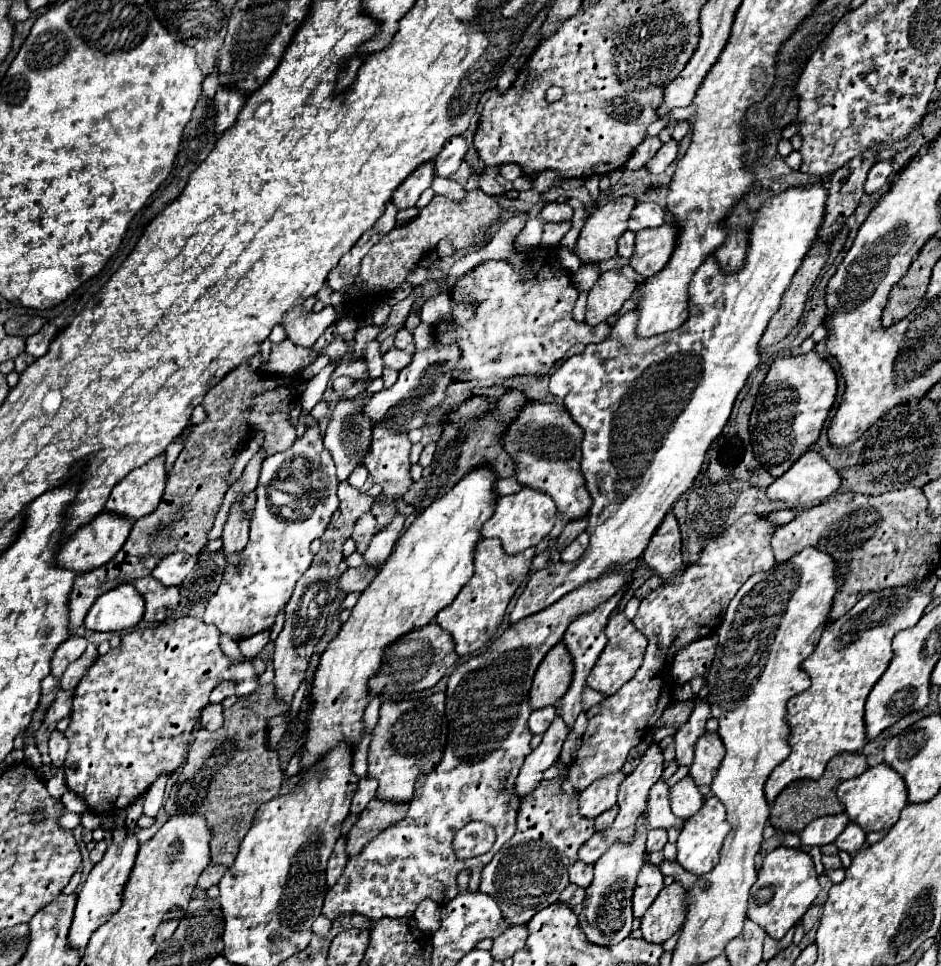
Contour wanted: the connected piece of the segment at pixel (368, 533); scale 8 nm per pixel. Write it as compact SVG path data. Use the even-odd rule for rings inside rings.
M369 512L369 514L363 514L357 522L355 522L355 526L353 526L353 534L351 534L351 538L353 538L353 542L357 544L357 552L365 552L365 548L367 548L367 544L371 542L371 538L375 536L375 532L377 532L377 522L375 522L375 516Z

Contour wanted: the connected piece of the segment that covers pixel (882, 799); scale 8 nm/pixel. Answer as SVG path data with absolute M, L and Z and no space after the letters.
M879 764L867 768L857 778L841 782L837 788L837 798L843 802L849 820L859 824L865 832L887 832L899 820L901 810L907 806L907 788L895 770L891 770L887 764Z

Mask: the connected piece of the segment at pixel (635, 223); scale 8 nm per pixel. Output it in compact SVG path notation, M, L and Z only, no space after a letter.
M641 202L633 208L631 218L629 218L629 230L637 232L643 228L655 228L661 226L665 220L665 212L659 204L655 202Z

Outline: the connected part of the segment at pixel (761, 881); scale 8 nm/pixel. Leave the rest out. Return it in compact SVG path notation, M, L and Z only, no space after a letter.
M779 846L765 856L757 882L751 886L747 918L759 924L771 938L783 938L787 930L797 924L799 918L807 912L819 890L821 886L817 882L817 872L811 854L801 848Z

